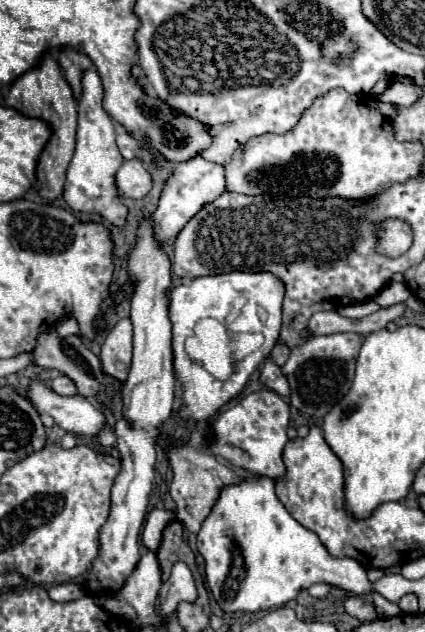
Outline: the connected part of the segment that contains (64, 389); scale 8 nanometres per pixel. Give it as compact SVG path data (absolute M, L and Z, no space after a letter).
M58 375L52 379L50 387L58 393L58 395L76 395L76 385L70 383L70 379L66 375Z

